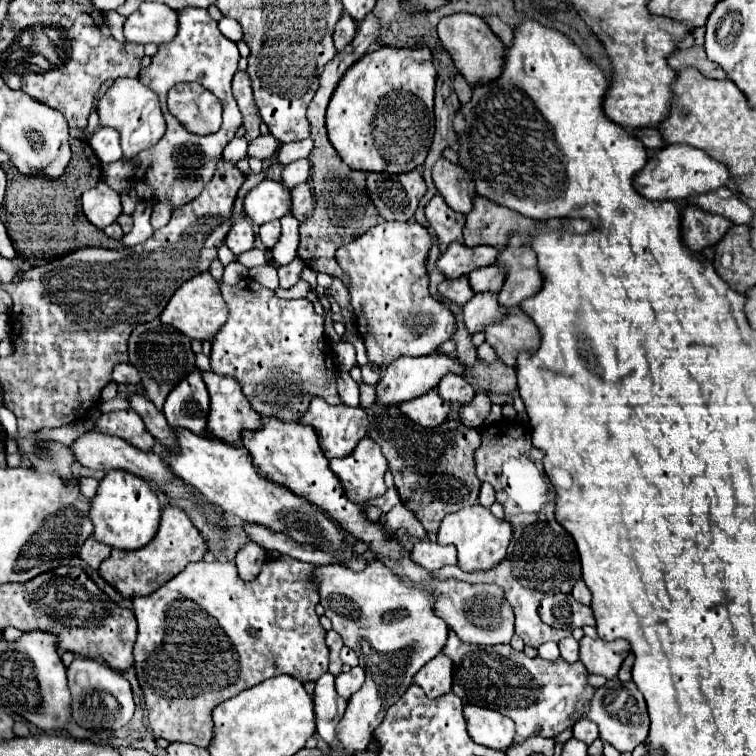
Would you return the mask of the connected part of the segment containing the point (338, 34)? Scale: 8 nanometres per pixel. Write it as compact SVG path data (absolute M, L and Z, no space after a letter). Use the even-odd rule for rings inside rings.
M343 14L339 18L339 22L335 24L335 32L333 32L333 42L335 42L335 48L343 48L343 44L347 44L347 40L351 40L351 36L355 36L355 28L357 28L357 22Z

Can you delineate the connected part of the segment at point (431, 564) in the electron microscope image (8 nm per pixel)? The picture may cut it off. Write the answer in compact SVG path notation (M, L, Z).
M421 540L421 542L415 542L411 550L411 560L427 570L437 570L447 564L457 564L457 550L451 544L443 546L437 542Z

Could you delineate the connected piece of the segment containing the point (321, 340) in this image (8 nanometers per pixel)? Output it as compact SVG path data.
M241 280L235 286L221 284L229 318L213 338L211 370L239 380L243 394L261 416L279 416L281 420L299 420L313 396L321 396L329 404L339 404L335 378L337 368L331 356L331 344L323 332L323 316L315 314L309 300L285 300L255 280Z

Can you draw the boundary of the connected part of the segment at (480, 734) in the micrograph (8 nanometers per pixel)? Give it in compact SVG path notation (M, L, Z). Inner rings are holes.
M467 704L463 714L467 720L467 732L473 742L485 744L499 752L507 752L515 744L515 724L507 716L473 704Z

